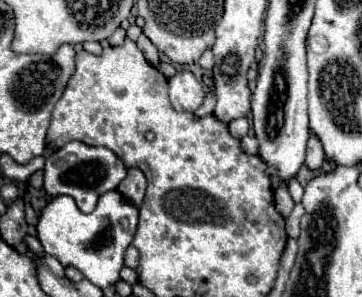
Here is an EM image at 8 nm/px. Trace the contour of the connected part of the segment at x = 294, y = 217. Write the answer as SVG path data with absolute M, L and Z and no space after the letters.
M295 204L293 212L285 220L285 228L287 228L287 236L289 238L297 238L299 236L299 220L301 220L303 214L305 214L305 208L301 204Z

